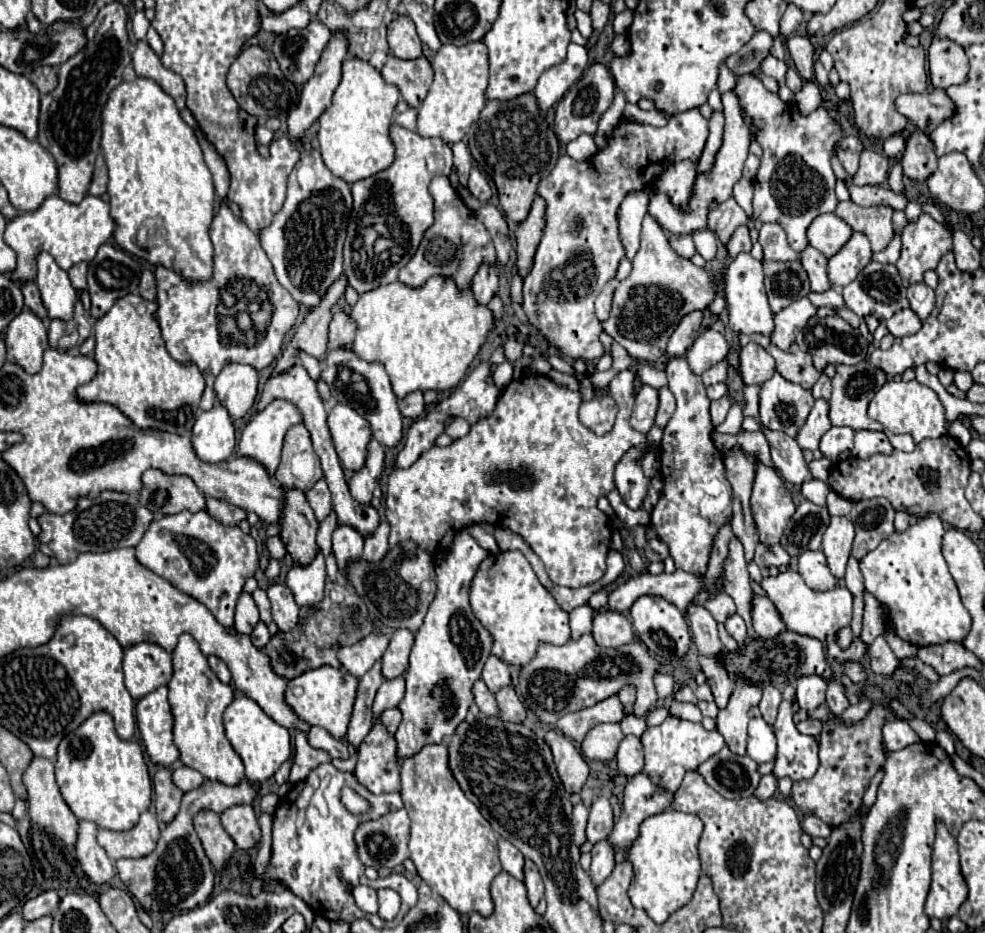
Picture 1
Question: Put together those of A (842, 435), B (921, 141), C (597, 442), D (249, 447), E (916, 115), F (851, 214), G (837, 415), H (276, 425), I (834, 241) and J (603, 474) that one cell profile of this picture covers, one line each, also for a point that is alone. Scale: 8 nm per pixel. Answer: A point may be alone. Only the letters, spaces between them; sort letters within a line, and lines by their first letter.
A
B
C J
D H
E
F
G
I

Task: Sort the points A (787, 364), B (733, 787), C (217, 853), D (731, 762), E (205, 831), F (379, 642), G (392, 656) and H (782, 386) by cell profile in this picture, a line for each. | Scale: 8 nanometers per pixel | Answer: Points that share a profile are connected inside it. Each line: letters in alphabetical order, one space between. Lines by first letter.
A
B D
C E
F
G
H

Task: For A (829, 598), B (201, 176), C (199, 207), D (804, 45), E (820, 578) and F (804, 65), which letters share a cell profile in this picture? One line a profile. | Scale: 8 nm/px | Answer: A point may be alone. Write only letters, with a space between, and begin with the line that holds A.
A
B C
D F
E

